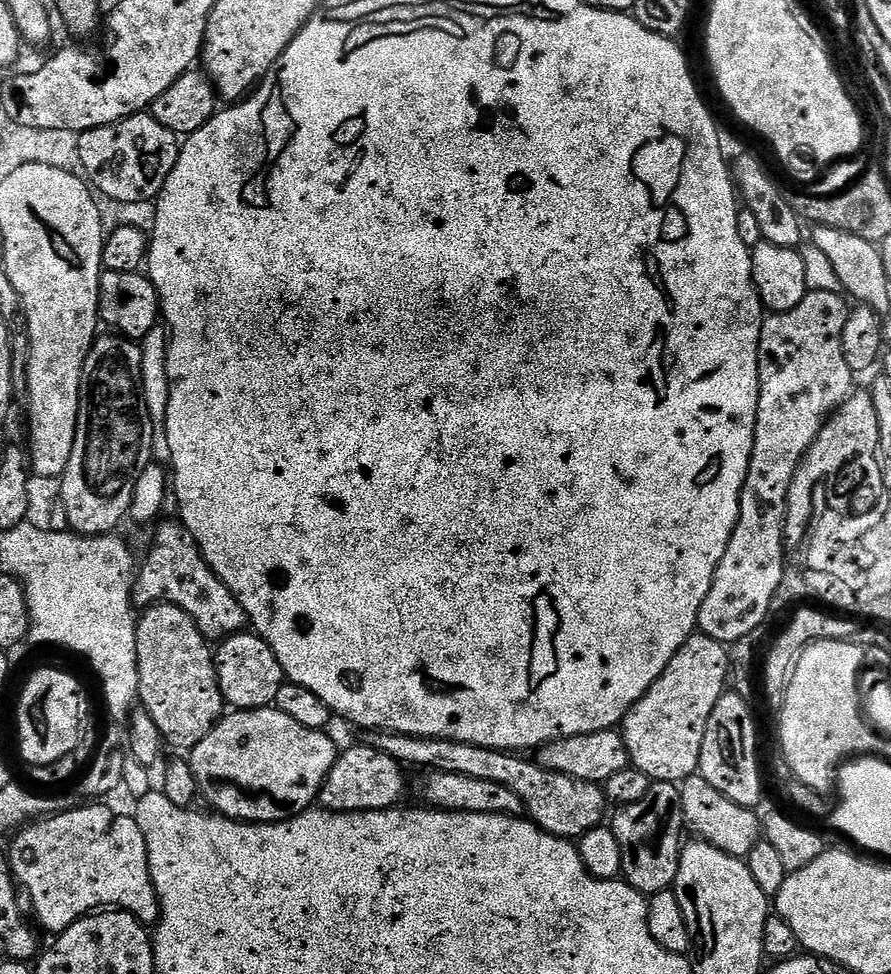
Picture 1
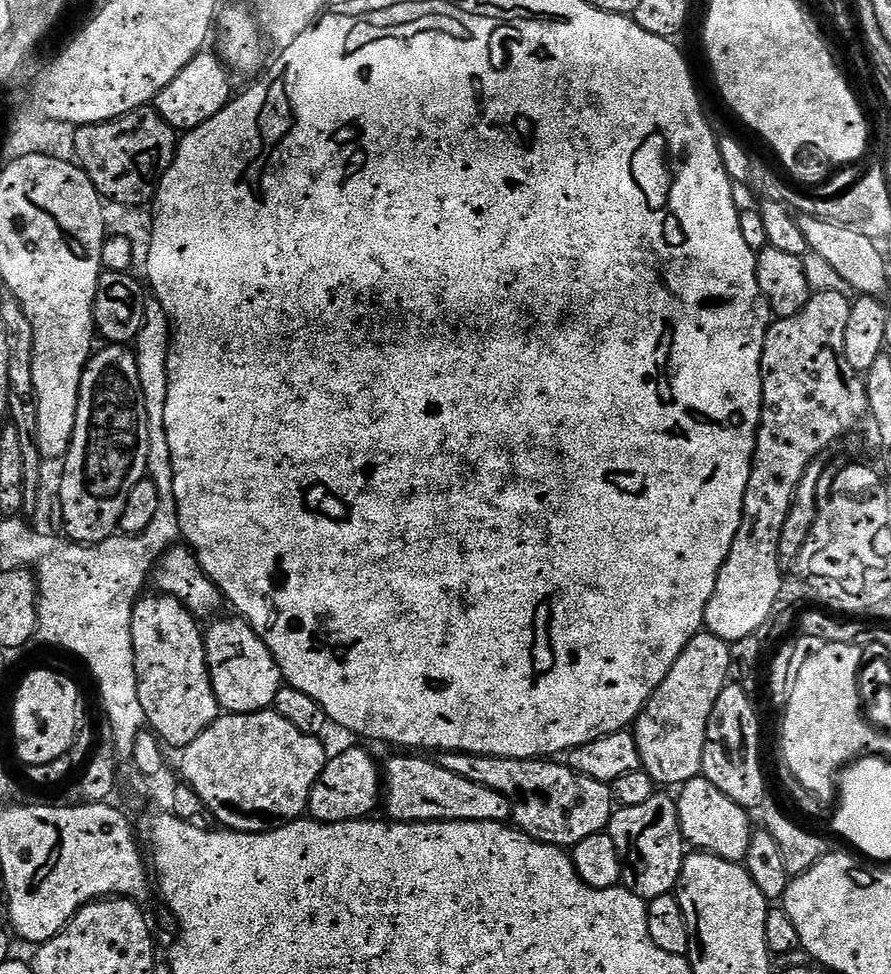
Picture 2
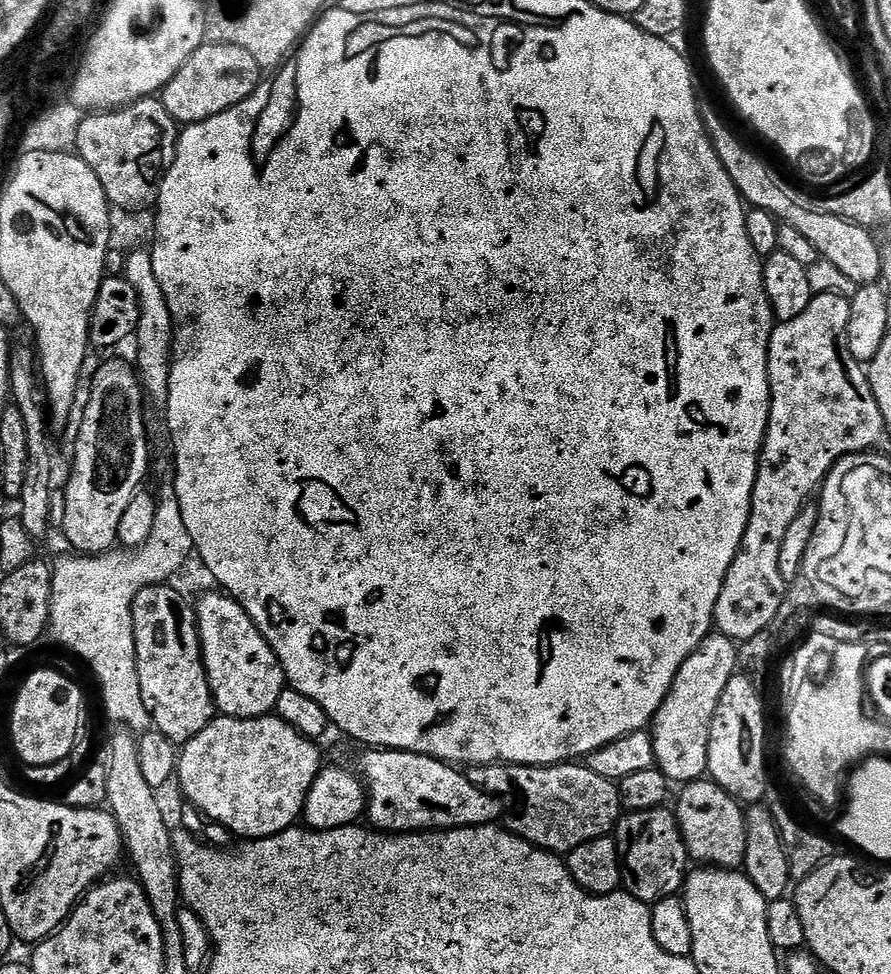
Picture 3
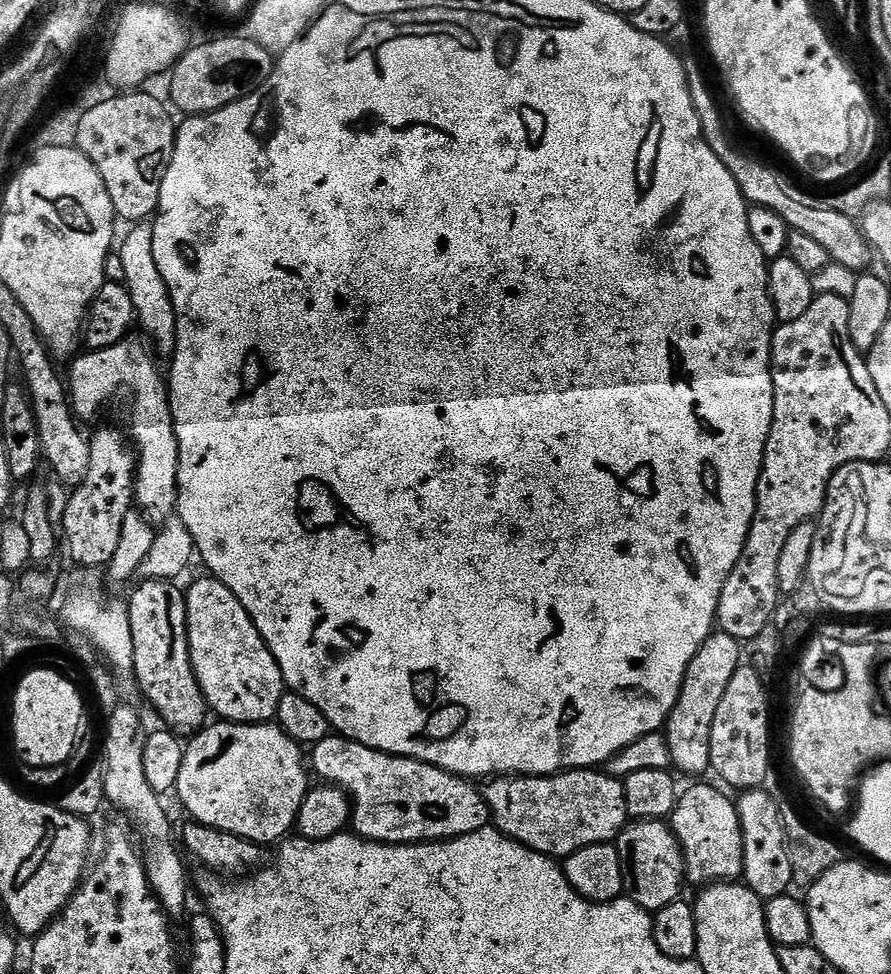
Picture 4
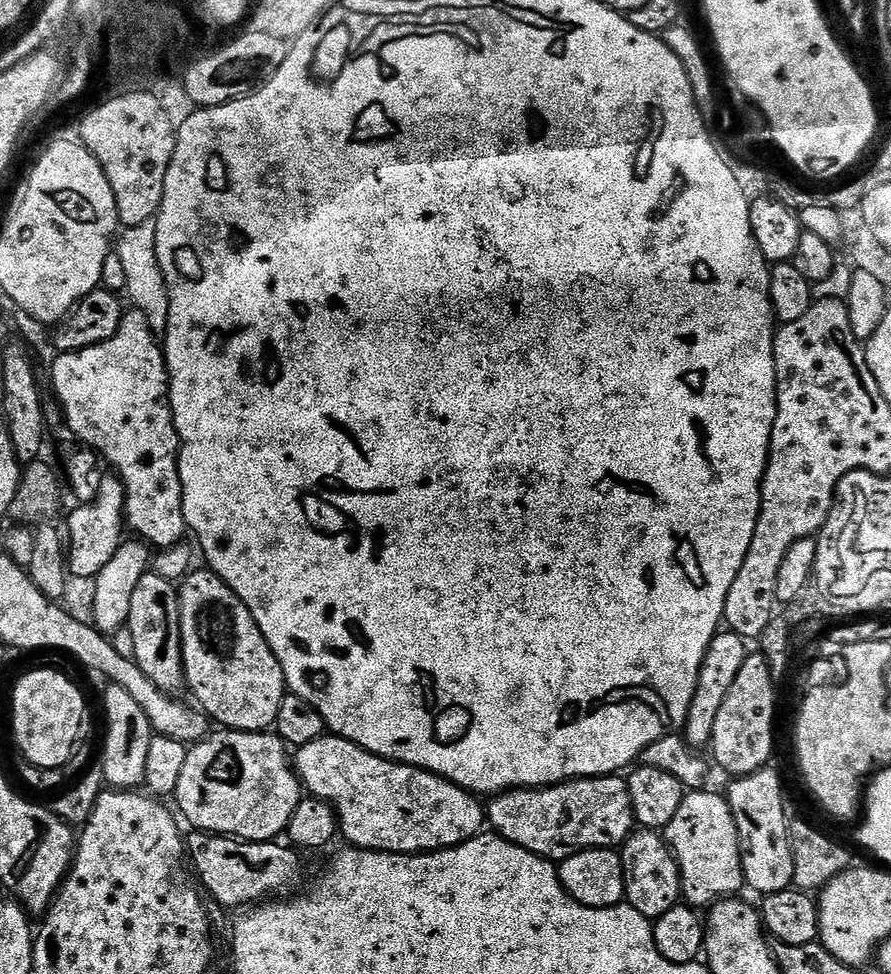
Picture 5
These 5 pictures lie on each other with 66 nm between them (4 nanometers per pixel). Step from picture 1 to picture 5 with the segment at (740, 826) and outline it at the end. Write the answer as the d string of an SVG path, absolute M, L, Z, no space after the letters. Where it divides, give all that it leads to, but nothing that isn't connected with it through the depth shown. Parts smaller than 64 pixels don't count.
M685 791L682 806L662 835L680 867L680 890L691 907L707 910L719 900L735 897L736 891L745 887L738 826L727 795Z

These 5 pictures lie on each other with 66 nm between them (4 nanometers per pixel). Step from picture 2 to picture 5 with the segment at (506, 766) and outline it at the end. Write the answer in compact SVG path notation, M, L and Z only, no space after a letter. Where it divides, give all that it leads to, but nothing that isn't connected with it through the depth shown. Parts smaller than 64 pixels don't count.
M620 774L587 776L552 784L548 788L514 788L499 793L491 797L486 820L495 835L509 840L514 846L522 846L522 850L530 850L530 854L538 854L553 862L570 858L587 848L619 849L637 827L634 806L630 802L630 786Z

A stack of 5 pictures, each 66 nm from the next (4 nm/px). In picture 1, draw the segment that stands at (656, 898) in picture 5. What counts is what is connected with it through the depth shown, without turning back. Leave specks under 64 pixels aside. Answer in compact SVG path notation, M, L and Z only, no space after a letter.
M657 780L650 786L650 790L646 790L646 795L639 802L634 802L634 806L619 809L615 814L617 816L612 821L610 820L610 827L618 838L618 846L624 852L622 854L623 879L631 888L643 892L648 898L651 898L656 892L669 891L675 885L678 874L678 862L682 847L680 835L686 832L679 787L666 780Z

